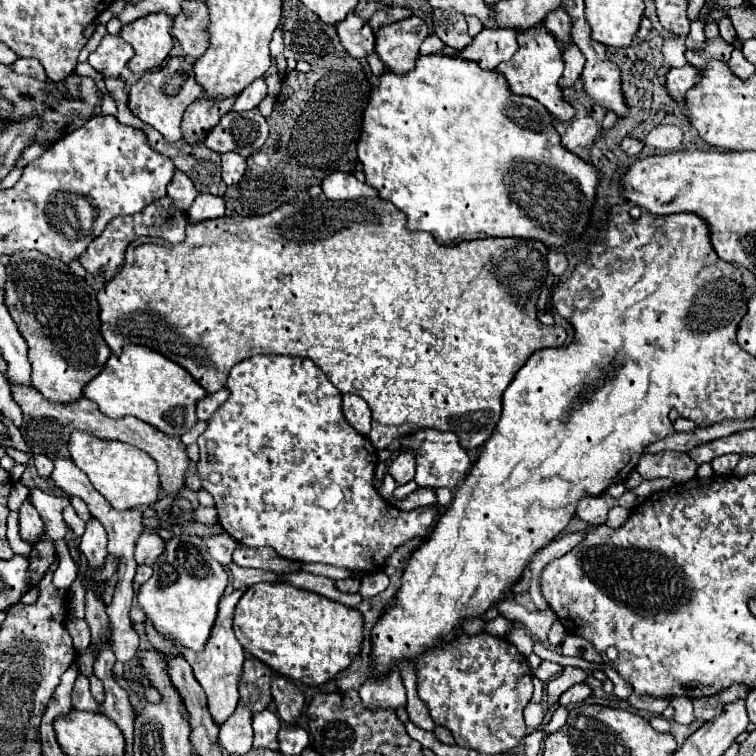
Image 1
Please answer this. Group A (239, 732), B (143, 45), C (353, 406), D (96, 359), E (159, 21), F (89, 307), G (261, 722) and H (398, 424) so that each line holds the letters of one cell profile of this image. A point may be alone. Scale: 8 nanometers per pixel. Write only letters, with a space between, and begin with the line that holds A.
A
B E
C
D F
G
H

